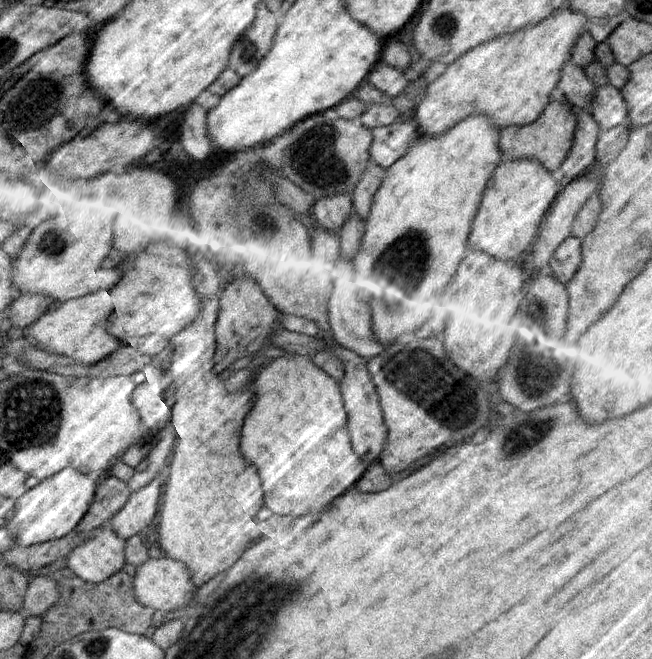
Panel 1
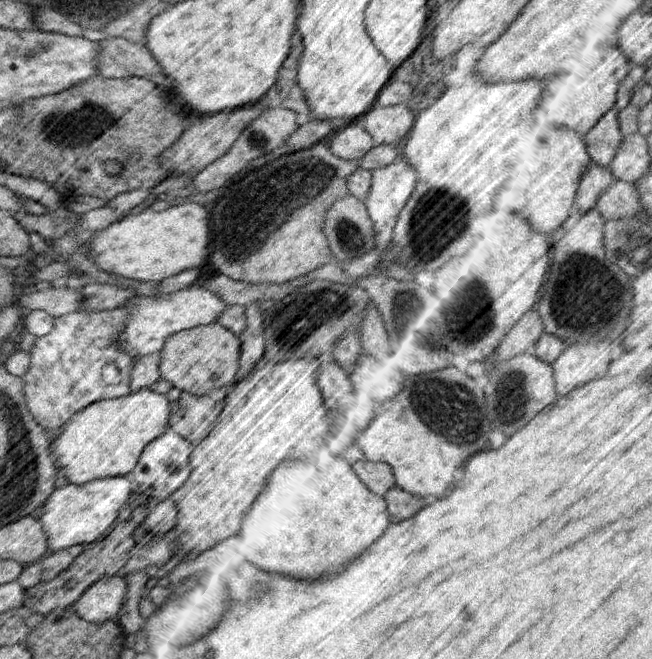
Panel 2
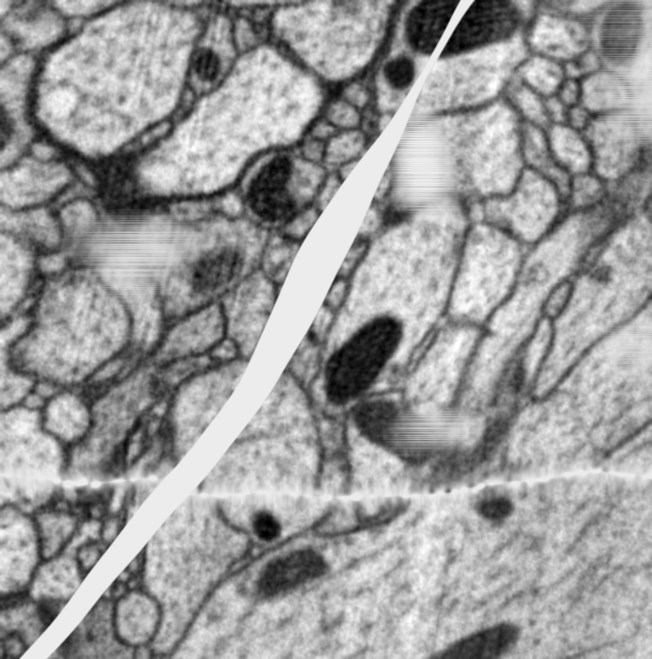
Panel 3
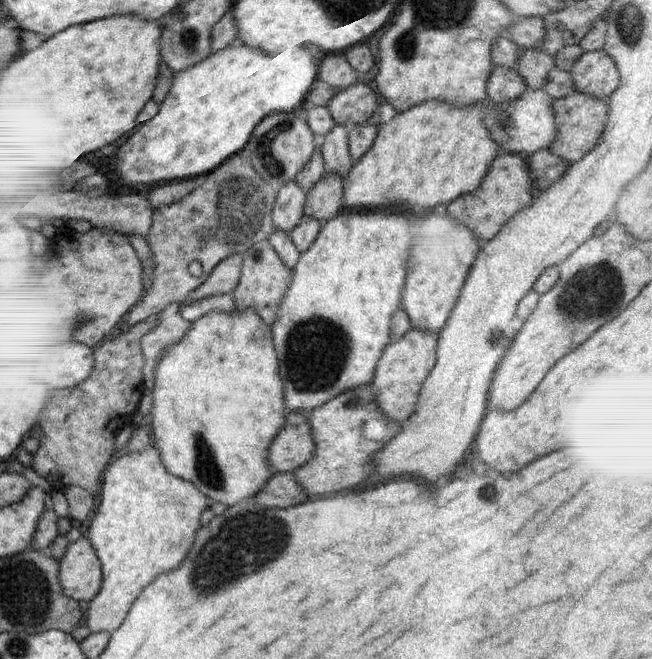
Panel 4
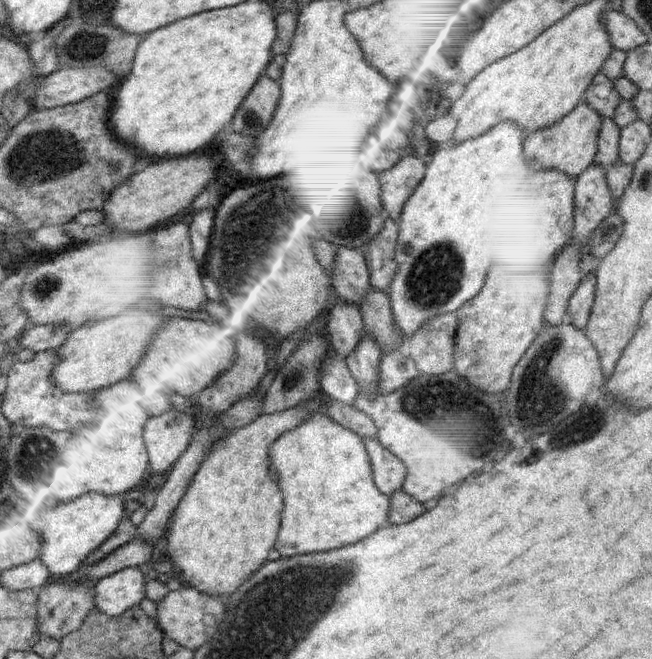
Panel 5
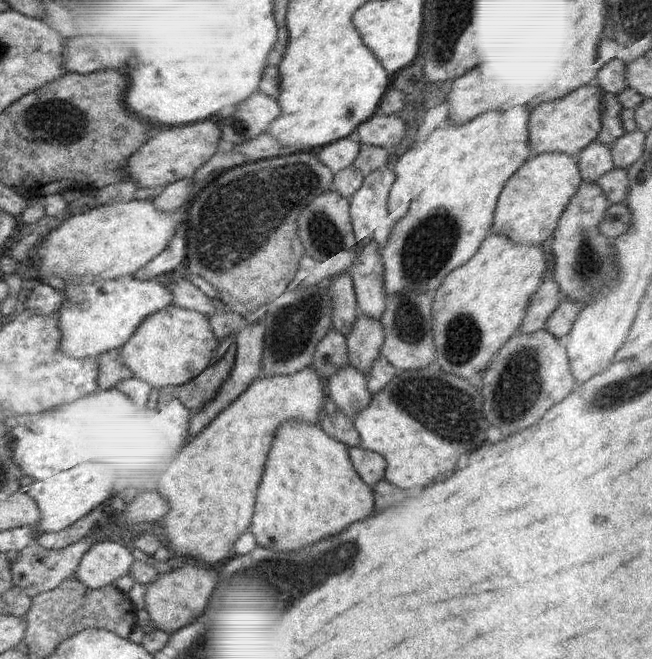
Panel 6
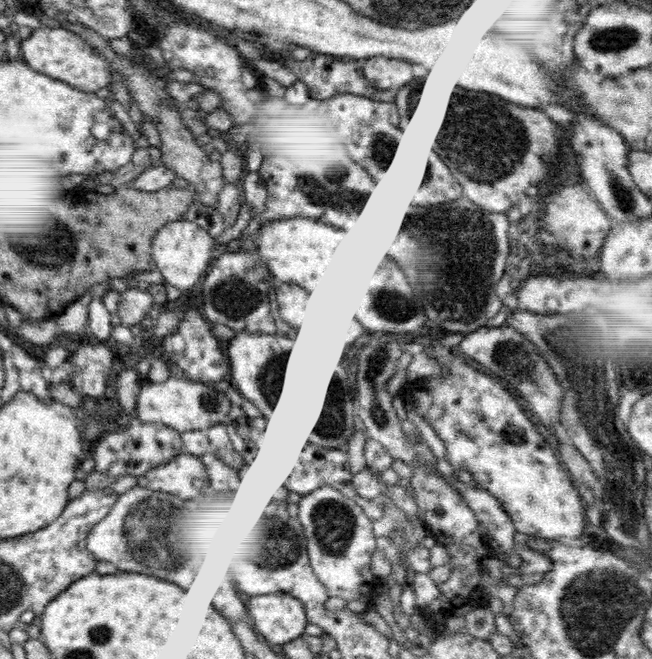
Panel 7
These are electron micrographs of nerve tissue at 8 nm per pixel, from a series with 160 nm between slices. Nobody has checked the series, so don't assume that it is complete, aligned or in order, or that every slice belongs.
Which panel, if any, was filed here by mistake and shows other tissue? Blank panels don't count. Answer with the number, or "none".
7

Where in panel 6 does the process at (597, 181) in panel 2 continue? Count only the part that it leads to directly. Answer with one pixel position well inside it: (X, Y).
(595, 162)

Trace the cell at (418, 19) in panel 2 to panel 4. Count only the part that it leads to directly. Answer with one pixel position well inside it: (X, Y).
(321, 2)

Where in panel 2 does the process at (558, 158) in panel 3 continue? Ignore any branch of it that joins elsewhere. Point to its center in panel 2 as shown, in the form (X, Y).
(630, 163)

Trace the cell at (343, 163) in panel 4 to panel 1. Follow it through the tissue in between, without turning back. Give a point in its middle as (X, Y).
(367, 185)

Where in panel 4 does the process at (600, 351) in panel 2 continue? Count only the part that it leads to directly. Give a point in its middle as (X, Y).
(599, 280)

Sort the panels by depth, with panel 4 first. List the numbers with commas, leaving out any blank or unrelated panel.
4, 3, 1, 5, 6, 2

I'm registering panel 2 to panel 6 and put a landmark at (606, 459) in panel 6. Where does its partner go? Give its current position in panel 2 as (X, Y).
(590, 461)

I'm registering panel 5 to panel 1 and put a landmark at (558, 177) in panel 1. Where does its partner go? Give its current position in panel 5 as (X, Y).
(566, 207)

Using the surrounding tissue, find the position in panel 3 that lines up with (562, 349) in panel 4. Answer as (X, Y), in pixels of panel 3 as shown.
(573, 365)

